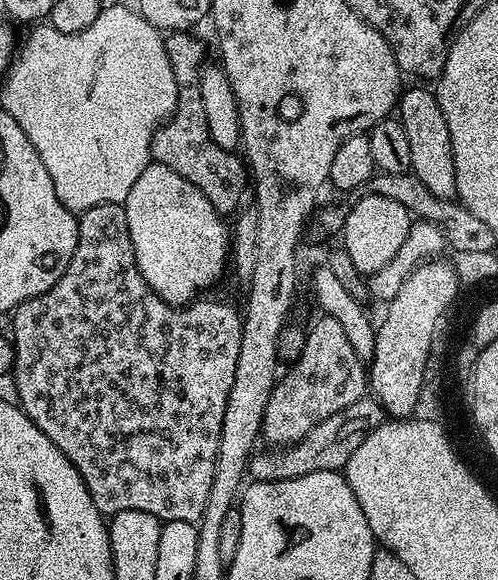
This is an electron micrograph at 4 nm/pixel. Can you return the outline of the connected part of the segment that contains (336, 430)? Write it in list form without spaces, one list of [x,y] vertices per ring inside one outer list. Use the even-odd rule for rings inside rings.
[[[363,398],[352,402],[352,406],[344,406],[344,410],[332,414],[330,418],[324,418],[294,444],[287,444],[281,450],[268,450],[272,452],[255,451],[250,458],[249,479],[251,481],[291,480],[300,478],[304,474],[337,472],[345,469],[348,458],[356,454],[360,442],[364,442],[364,438],[368,438],[370,431],[380,427],[383,423],[382,405],[377,400]]]

